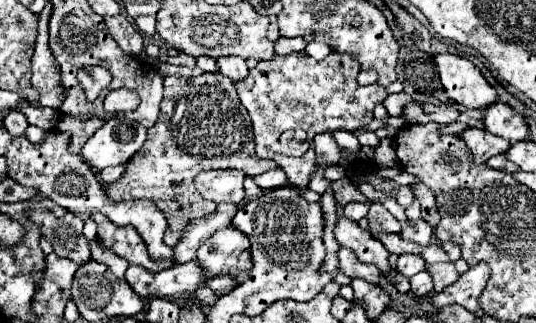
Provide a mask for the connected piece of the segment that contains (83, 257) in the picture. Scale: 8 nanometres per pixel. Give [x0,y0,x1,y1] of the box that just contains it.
[30,204,92,266]

